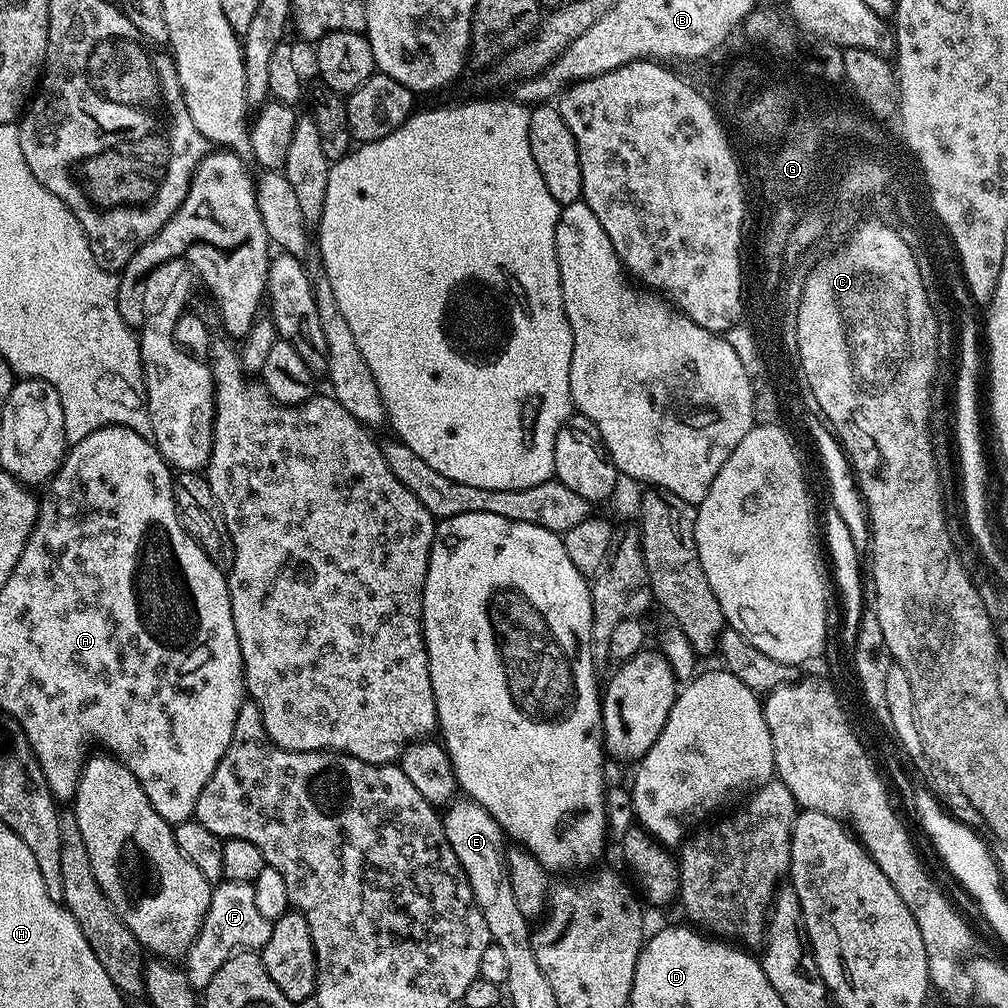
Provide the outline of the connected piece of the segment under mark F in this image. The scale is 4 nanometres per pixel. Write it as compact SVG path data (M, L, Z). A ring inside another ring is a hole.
M221 880L213 887L210 898L210 910L198 930L192 945L188 947L187 956L183 957L182 967L190 986L197 990L208 987L210 978L226 966L231 956L238 952L262 950L270 942L272 921L267 920L258 910L254 899L254 886L246 882Z

